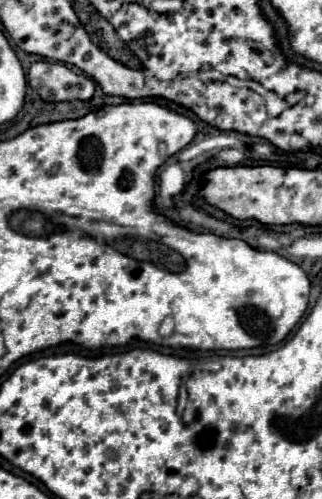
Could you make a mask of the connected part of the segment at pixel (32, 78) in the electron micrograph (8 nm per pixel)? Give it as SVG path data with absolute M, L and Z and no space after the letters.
M49 60L33 62L27 80L45 102L89 100L95 92L95 82L91 78L75 74L65 64Z

